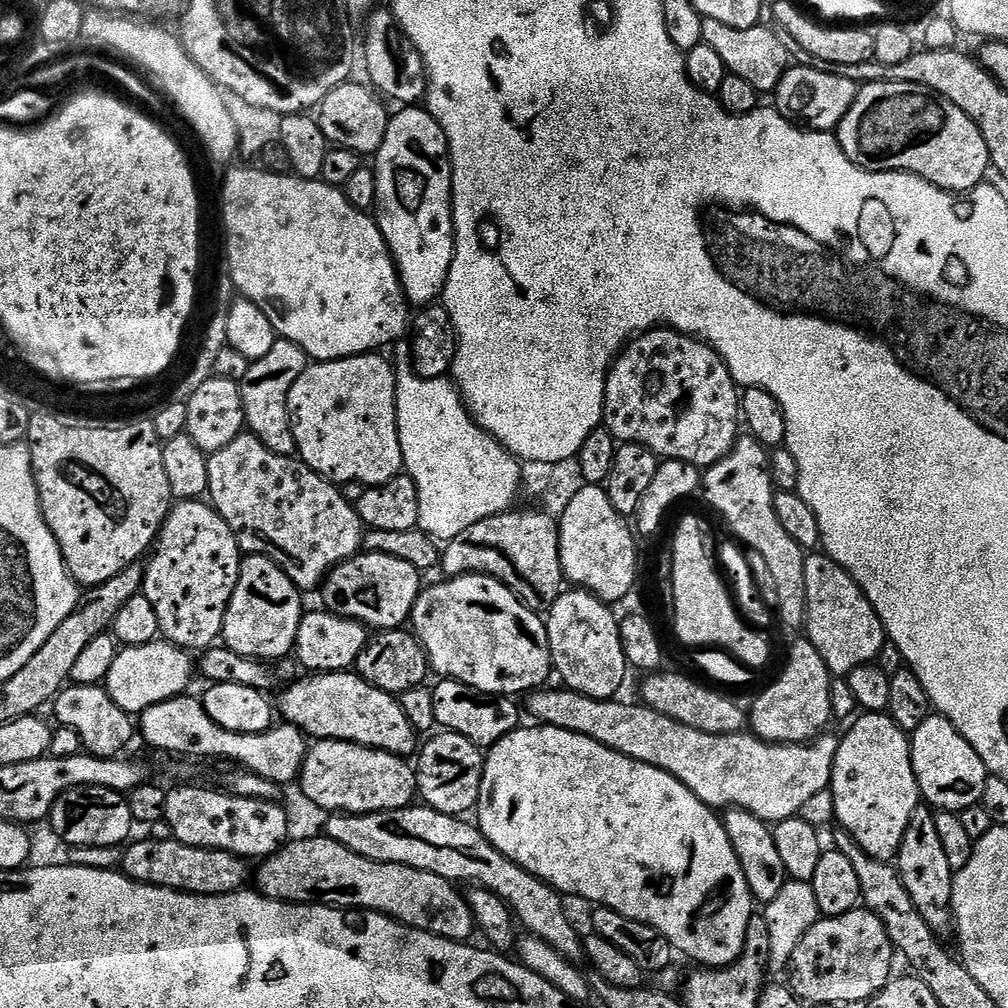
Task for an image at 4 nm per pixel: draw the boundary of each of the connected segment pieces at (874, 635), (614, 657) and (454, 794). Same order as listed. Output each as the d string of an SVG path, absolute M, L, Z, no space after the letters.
M823 551L805 555L806 562L806 618L803 631L806 638L818 650L829 672L836 678L847 678L864 664L876 662L886 643L884 624L878 618L874 606L866 594Z
M565 590L554 602L546 623L552 667L555 675L564 679L563 687L595 700L613 699L630 673L615 611L593 592Z
M440 730L428 739L432 738L433 740L428 740L425 744L423 741L418 752L420 761L415 761L414 764L419 799L427 807L438 810L442 814L463 817L468 814L464 812L470 811L471 808L473 811L479 805L485 753L477 744L470 742L470 738L462 738L462 734L457 732Z

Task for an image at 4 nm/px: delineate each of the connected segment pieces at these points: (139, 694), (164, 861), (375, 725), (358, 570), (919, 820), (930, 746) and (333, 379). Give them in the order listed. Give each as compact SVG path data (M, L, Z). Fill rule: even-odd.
M167 642L147 644L141 648L121 647L118 658L114 658L114 666L110 666L106 681L110 698L114 698L122 710L139 714L158 702L183 696L189 691L188 683L192 680L191 659L193 657L185 649Z
M144 838L141 844L129 843L122 854L122 871L139 884L158 886L175 892L189 892L195 896L229 896L249 883L250 867L247 859L222 850L206 850L186 846L173 839L154 841Z
M352 670L305 675L279 693L278 712L305 737L317 741L341 740L361 744L363 748L378 748L401 758L411 757L411 752L413 755L418 748L418 733L404 704L393 693L378 690Z
M364 552L339 564L322 586L323 607L335 616L356 620L369 630L400 630L411 621L422 591L422 574L410 562L381 552Z
M927 807L917 808L916 813L912 816L912 825L908 827L904 835L904 842L900 847L898 867L906 890L910 890L910 898L914 906L918 906L922 918L926 918L933 932L945 934L944 932L949 931L951 933L954 928L952 915L954 869L950 866L950 858L946 858L942 838L938 838L936 817Z
M939 714L928 716L926 722L911 733L910 739L920 795L933 809L959 814L967 808L977 807L983 801L990 775L988 767L982 758L978 758L978 750L974 750L974 746L962 738L962 734L946 717Z
M384 354L309 363L302 378L294 382L294 390L290 390L288 409L299 459L333 484L375 486L401 475L404 459L396 425L396 369Z

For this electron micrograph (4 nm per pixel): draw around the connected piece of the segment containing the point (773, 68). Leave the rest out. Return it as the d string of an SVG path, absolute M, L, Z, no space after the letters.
M704 18L702 22L702 38L706 46L712 47L722 62L726 62L729 73L743 78L762 94L775 93L778 82L788 73L790 61L786 54L786 46L782 46L779 35L765 26L755 28L739 28L726 26L726 22L718 22L714 18Z

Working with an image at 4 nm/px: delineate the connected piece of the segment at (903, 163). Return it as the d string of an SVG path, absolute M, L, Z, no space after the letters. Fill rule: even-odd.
M874 82L863 85L856 93L854 106L850 106L834 135L846 158L859 168L865 168L867 172L912 172L943 192L970 194L985 183L987 176L984 175L990 172L992 156L988 152L986 138L982 138L982 130L978 130L978 126L970 122L954 102L921 84Z

